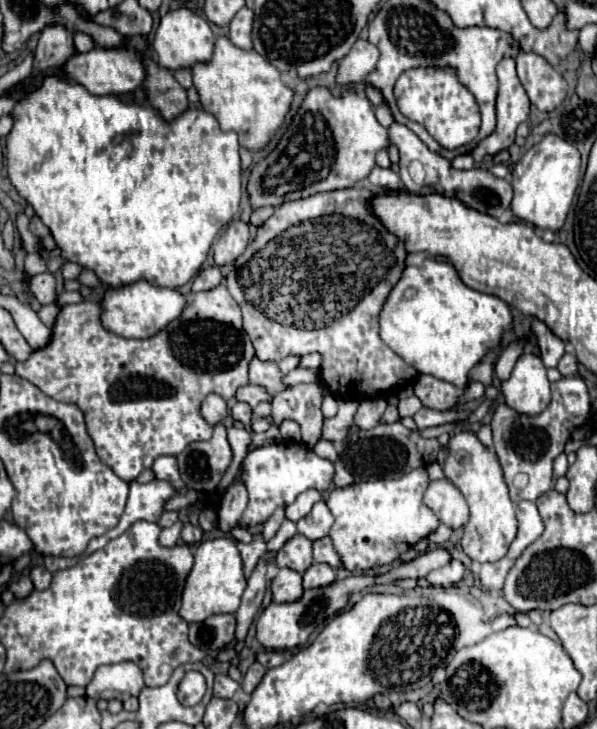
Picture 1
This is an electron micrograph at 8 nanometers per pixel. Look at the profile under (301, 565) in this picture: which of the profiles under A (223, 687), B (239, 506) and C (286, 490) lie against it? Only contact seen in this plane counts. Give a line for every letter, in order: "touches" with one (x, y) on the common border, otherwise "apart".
A: apart
B: apart
C: apart

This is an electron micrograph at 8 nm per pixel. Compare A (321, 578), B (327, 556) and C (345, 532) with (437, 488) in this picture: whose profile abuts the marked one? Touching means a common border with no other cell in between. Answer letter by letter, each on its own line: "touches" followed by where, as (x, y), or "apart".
A: apart
B: apart
C: touches (429, 507)

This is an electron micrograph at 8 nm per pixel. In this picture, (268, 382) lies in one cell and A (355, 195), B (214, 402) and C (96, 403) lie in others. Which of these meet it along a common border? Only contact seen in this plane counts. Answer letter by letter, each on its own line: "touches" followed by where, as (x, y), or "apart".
A: touches (265, 361)
B: apart
C: touches (248, 369)

